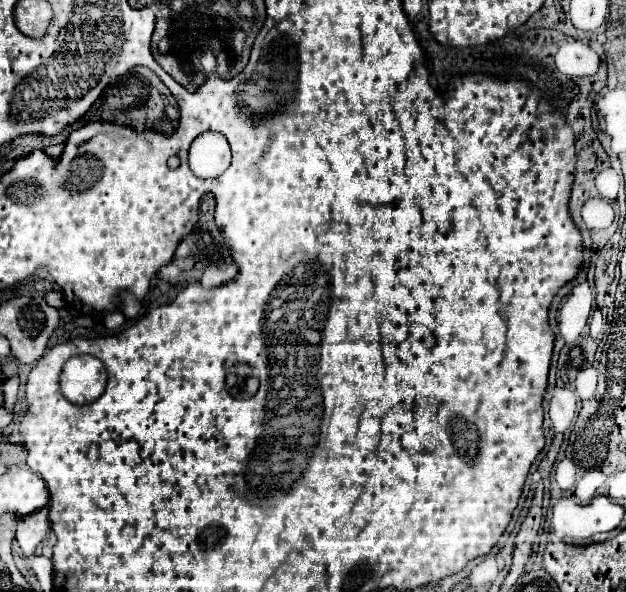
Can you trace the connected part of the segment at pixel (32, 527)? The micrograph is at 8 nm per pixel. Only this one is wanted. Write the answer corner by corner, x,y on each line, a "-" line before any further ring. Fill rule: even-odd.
40,508
38,512
32,512
30,516
20,518
18,530
16,530
16,542
24,550
34,548
46,538
48,528
50,528
50,524
48,524
48,508

